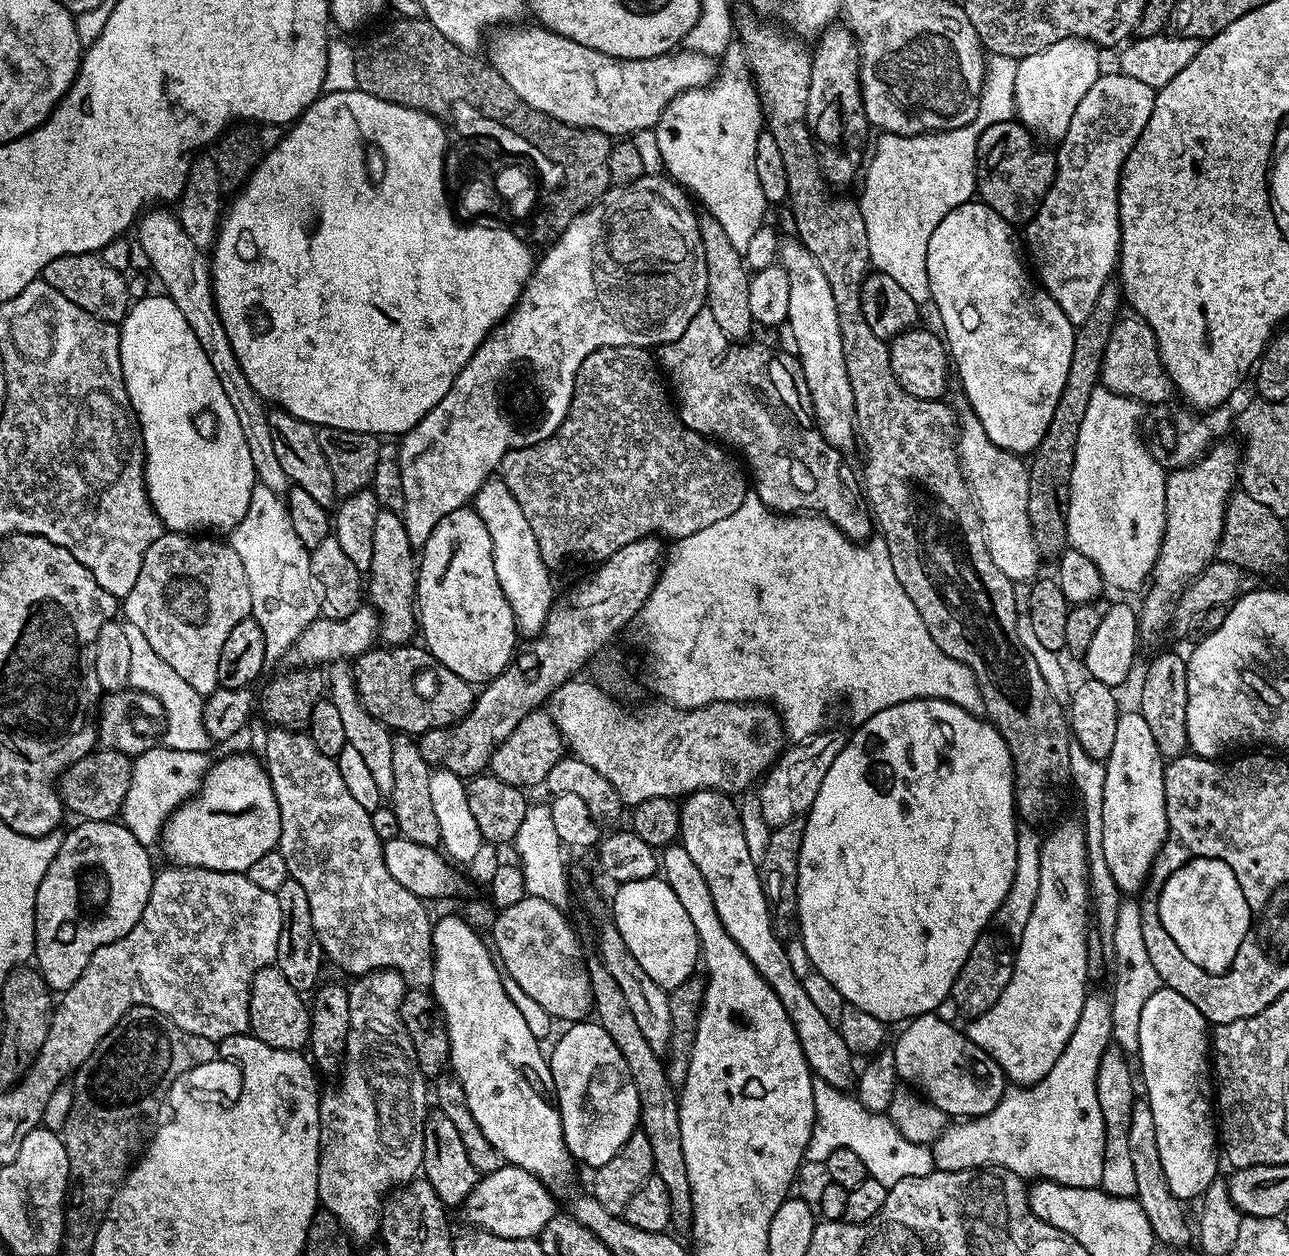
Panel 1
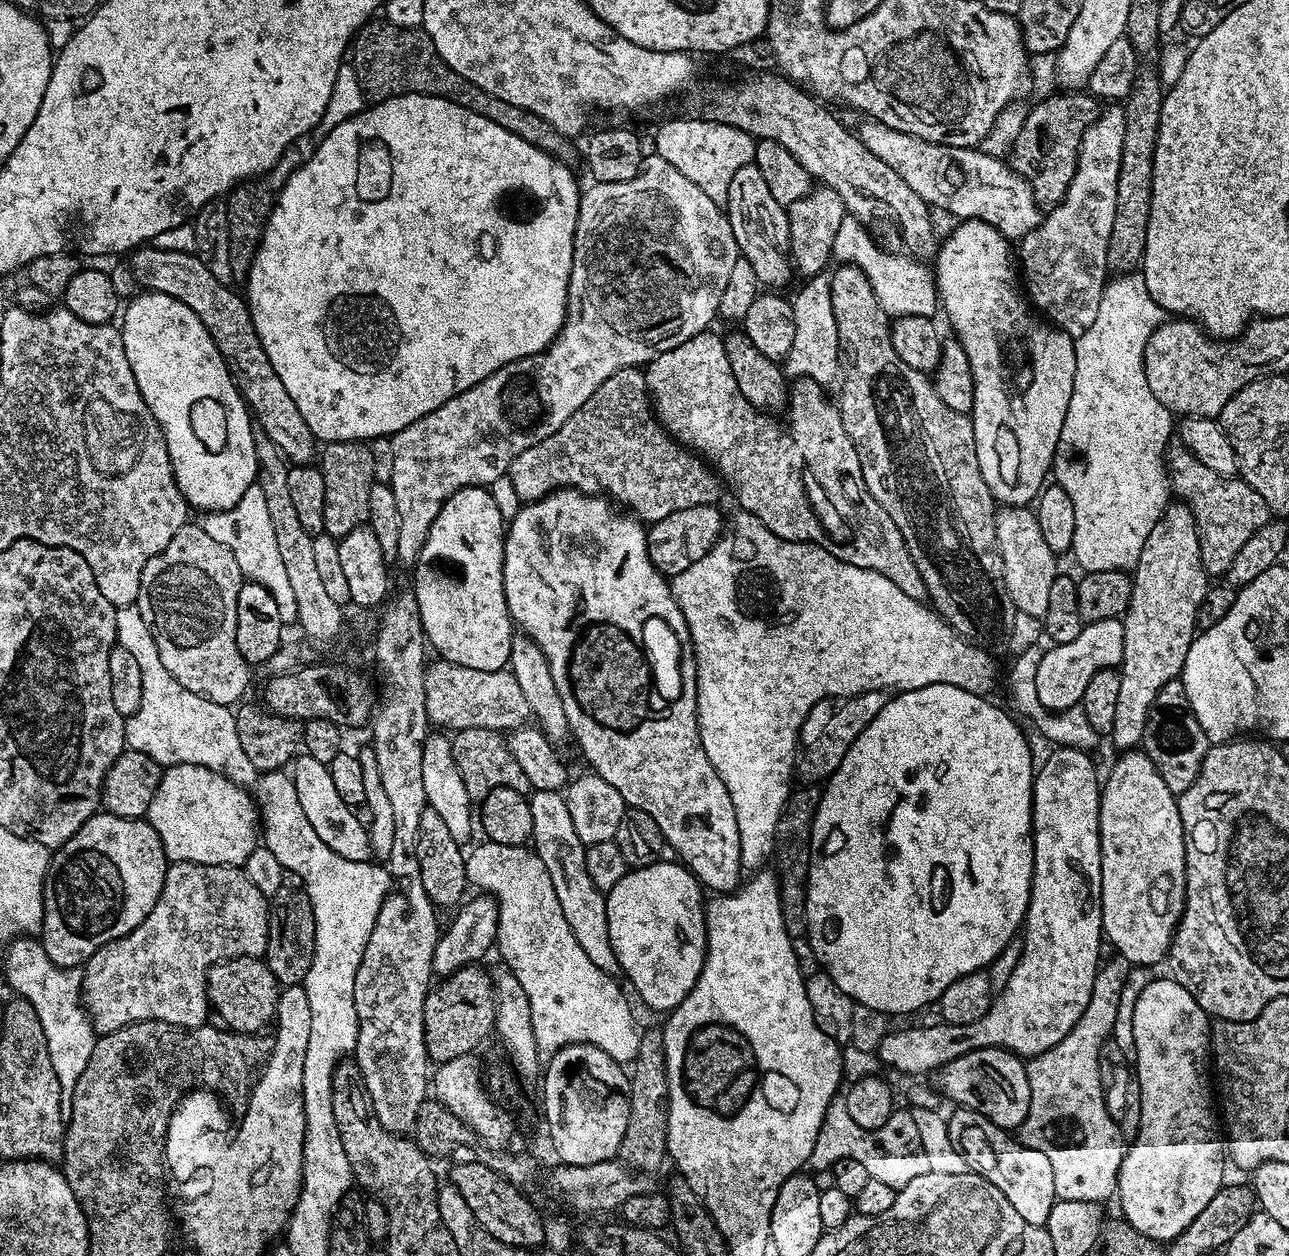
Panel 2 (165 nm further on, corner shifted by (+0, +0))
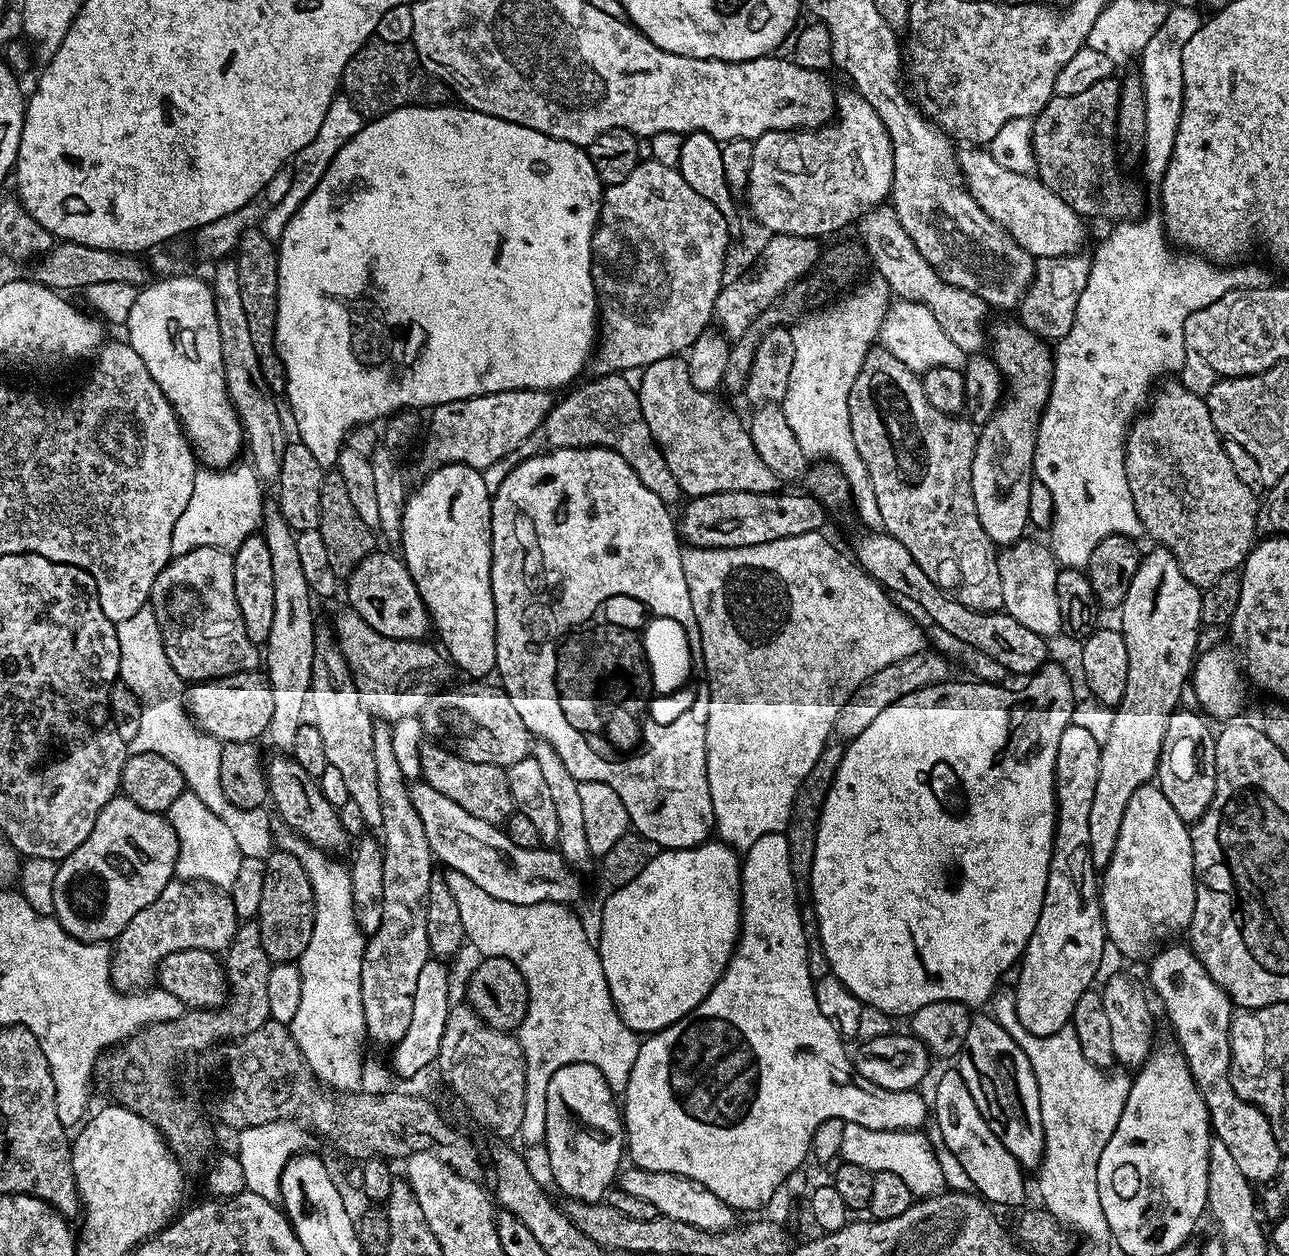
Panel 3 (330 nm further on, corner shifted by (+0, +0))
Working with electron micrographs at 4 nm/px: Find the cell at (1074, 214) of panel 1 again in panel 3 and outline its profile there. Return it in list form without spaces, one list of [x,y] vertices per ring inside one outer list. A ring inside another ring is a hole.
[[[1084,254],[1070,256],[1041,256],[1036,260],[1036,273],[1032,284],[1026,290],[1026,294],[1020,299],[1018,305],[1019,323],[1024,325],[1045,342],[1059,342],[1066,334],[1070,334],[1070,326],[1074,326],[1074,318],[1078,310],[1078,298],[1082,298],[1082,290],[1086,290],[1086,278],[1090,278],[1092,260],[1084,257]]]

